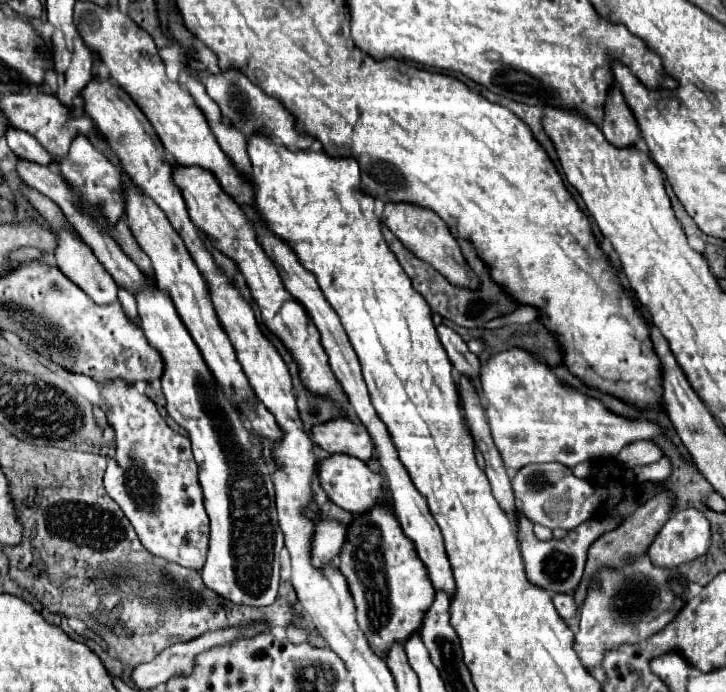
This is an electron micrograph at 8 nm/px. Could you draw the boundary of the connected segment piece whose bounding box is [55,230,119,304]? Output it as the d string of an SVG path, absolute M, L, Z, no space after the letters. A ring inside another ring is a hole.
M61 230L59 232L59 246L55 250L57 266L61 272L71 278L95 304L113 304L117 302L117 284L107 276L107 270L91 248L87 248L83 242L79 242L71 232Z

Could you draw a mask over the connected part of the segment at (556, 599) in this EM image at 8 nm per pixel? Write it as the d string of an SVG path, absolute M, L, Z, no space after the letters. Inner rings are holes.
M559 594L559 596L553 596L553 604L555 604L557 612L563 616L563 620L573 618L575 612L577 612L577 606L575 606L571 594Z

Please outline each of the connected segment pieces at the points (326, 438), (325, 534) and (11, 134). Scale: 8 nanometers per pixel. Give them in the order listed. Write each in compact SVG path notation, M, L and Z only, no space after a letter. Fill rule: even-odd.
M333 418L323 424L315 424L311 430L313 442L325 452L349 454L367 462L373 454L373 442L363 424L355 424L347 418Z
M319 518L317 528L315 528L315 538L313 538L313 564L321 568L327 562L333 562L345 542L345 526L341 526L335 520L329 518Z
M9 128L7 130L7 144L9 148L19 156L19 158L27 158L33 162L39 162L43 166L47 166L51 162L51 154L29 134L23 132L19 128Z

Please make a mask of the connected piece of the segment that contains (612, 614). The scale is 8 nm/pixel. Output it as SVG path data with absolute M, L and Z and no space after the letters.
M647 556L633 560L621 570L603 570L599 580L591 584L581 608L581 628L575 636L575 650L587 670L599 666L607 652L623 644L639 644L663 630L681 610L679 598L669 588L671 572L651 564Z

